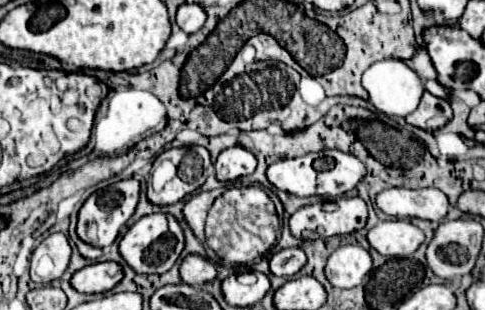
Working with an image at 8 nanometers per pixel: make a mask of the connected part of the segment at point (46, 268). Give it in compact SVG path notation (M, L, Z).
M49 234L31 254L31 280L37 284L49 284L61 278L69 266L71 246L63 234Z

